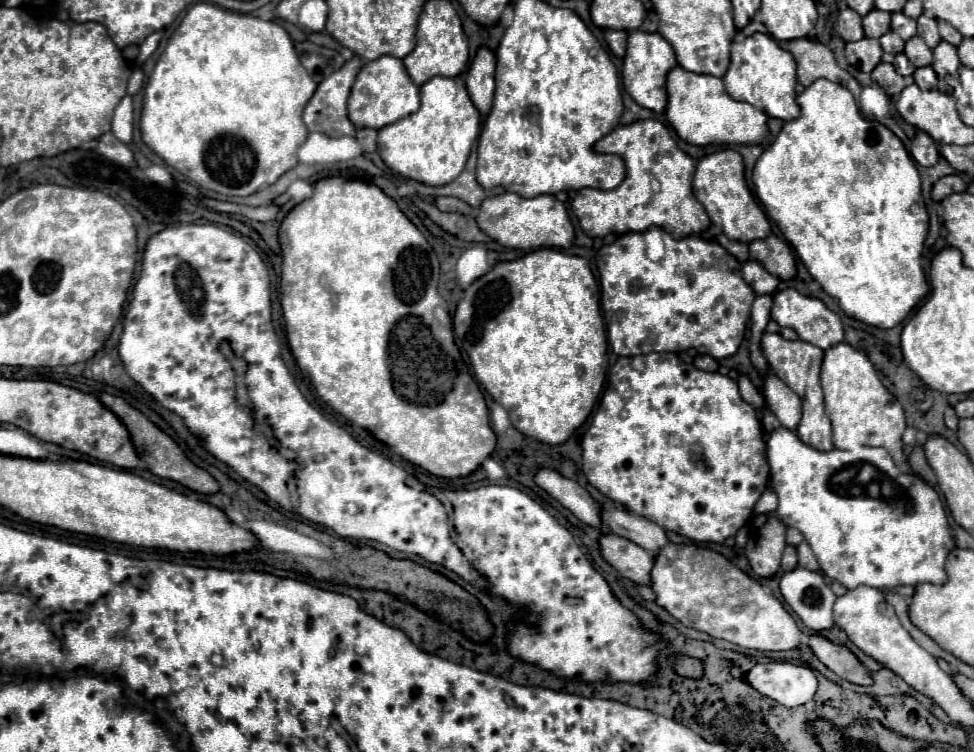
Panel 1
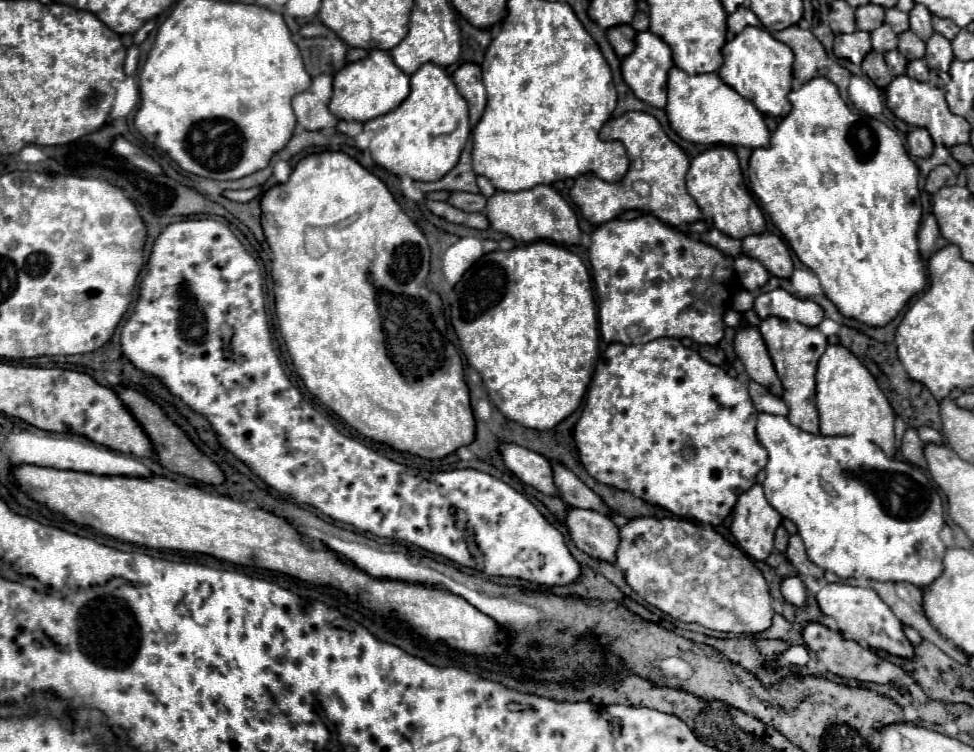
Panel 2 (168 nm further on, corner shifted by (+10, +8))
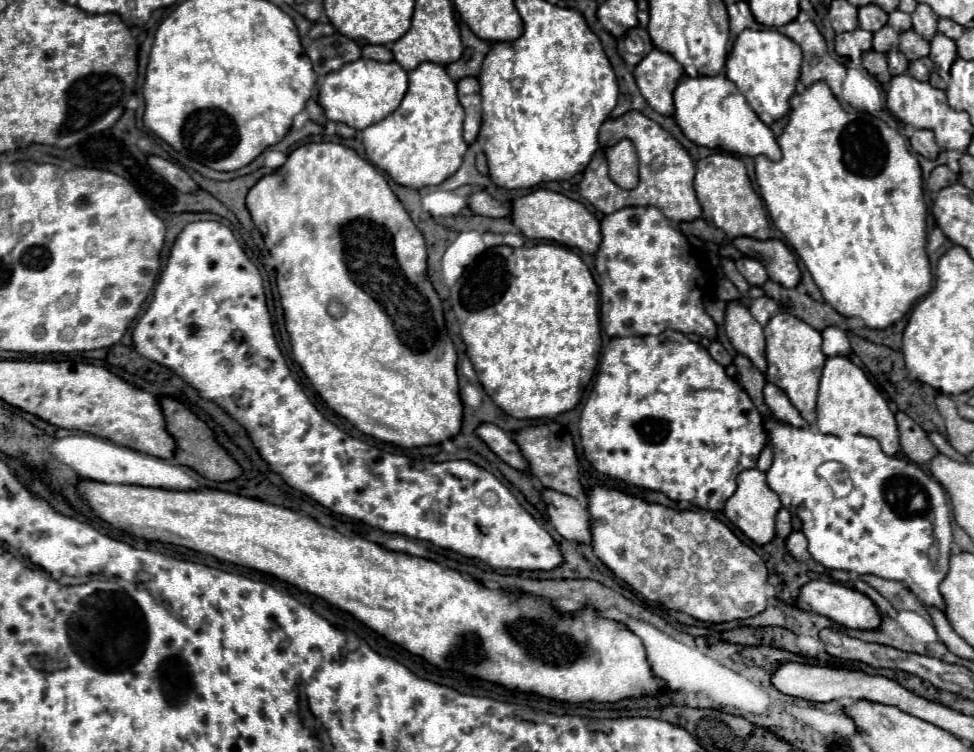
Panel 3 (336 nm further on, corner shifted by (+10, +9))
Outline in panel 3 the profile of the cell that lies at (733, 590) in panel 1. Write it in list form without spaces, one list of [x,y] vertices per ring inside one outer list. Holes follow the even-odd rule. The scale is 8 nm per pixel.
[[[601,486],[589,490],[587,502],[595,554],[647,600],[713,624],[745,620],[765,610],[765,562],[711,512],[673,510]]]

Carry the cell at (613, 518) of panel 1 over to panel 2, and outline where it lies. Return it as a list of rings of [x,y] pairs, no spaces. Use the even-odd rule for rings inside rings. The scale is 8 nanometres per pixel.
[[[551,461],[551,465],[553,465],[553,481],[557,481],[557,491],[569,507],[609,513],[609,509],[603,505],[601,497],[595,495],[571,469],[567,469],[559,461]]]

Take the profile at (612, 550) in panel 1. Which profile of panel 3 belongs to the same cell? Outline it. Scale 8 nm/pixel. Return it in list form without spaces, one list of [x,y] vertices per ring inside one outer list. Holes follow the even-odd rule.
[[[543,490],[543,500],[547,502],[551,524],[565,540],[591,544],[593,540],[591,516],[583,500],[561,496],[561,492],[549,492],[549,490]]]

